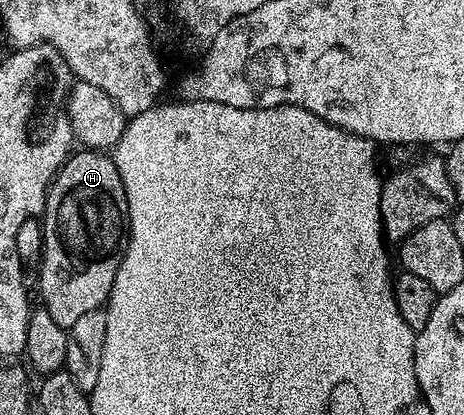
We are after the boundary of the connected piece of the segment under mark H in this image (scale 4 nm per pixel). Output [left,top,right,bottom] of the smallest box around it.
[38,148,127,328]

